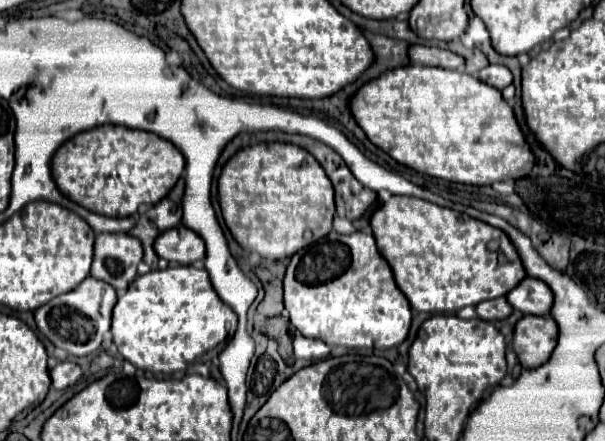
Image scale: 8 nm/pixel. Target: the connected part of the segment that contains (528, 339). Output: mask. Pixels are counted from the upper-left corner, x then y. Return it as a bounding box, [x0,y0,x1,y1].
[513,316,559,370]

